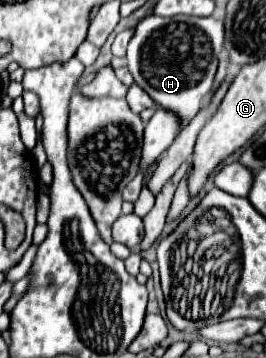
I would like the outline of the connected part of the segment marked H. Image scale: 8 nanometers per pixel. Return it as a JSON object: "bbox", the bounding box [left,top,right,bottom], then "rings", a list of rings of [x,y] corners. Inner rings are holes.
{"bbox":[127,16,225,126],"rings":[[[147,16],[135,28],[135,36],[127,48],[129,72],[161,108],[175,112],[183,126],[199,112],[203,96],[211,92],[217,72],[217,56],[225,38],[223,22],[209,16]]]}

